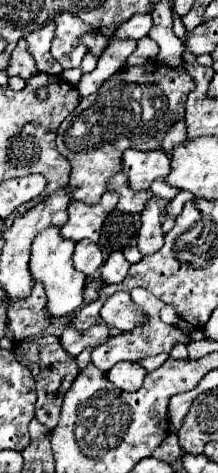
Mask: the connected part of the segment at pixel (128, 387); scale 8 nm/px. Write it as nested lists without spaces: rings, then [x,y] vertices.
[[[120,361],[106,375],[116,387],[124,391],[138,391],[146,377],[146,369],[136,361]]]

